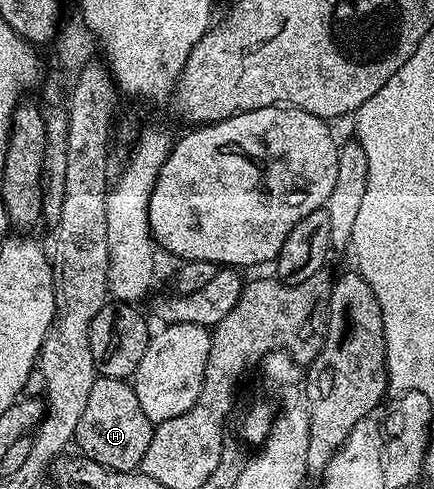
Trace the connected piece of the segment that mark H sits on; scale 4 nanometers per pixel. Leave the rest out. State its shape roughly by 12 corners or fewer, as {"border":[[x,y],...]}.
{"border":[[97,378],[79,418],[79,454],[136,471],[154,425],[123,379]]}

